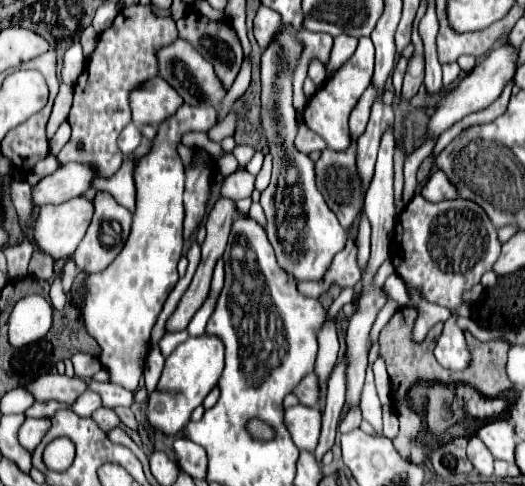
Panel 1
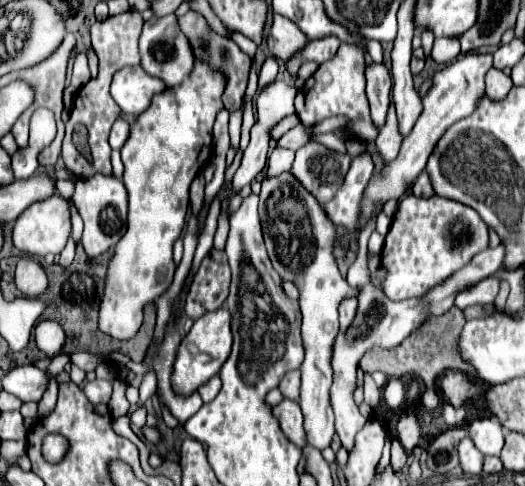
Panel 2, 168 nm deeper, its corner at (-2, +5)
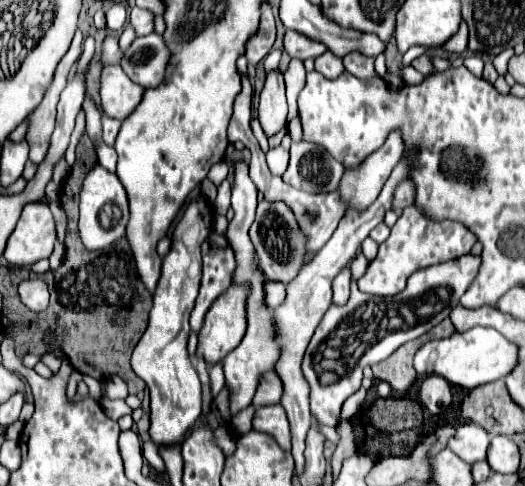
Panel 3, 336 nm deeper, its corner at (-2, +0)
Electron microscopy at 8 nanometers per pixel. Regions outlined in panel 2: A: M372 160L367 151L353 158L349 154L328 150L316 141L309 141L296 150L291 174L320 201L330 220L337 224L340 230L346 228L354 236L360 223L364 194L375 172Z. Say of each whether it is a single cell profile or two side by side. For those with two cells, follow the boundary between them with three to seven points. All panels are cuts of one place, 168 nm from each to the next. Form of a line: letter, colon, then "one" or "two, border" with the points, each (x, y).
A: two, border (353, 158), (339, 190), (332, 199), (322, 204)

